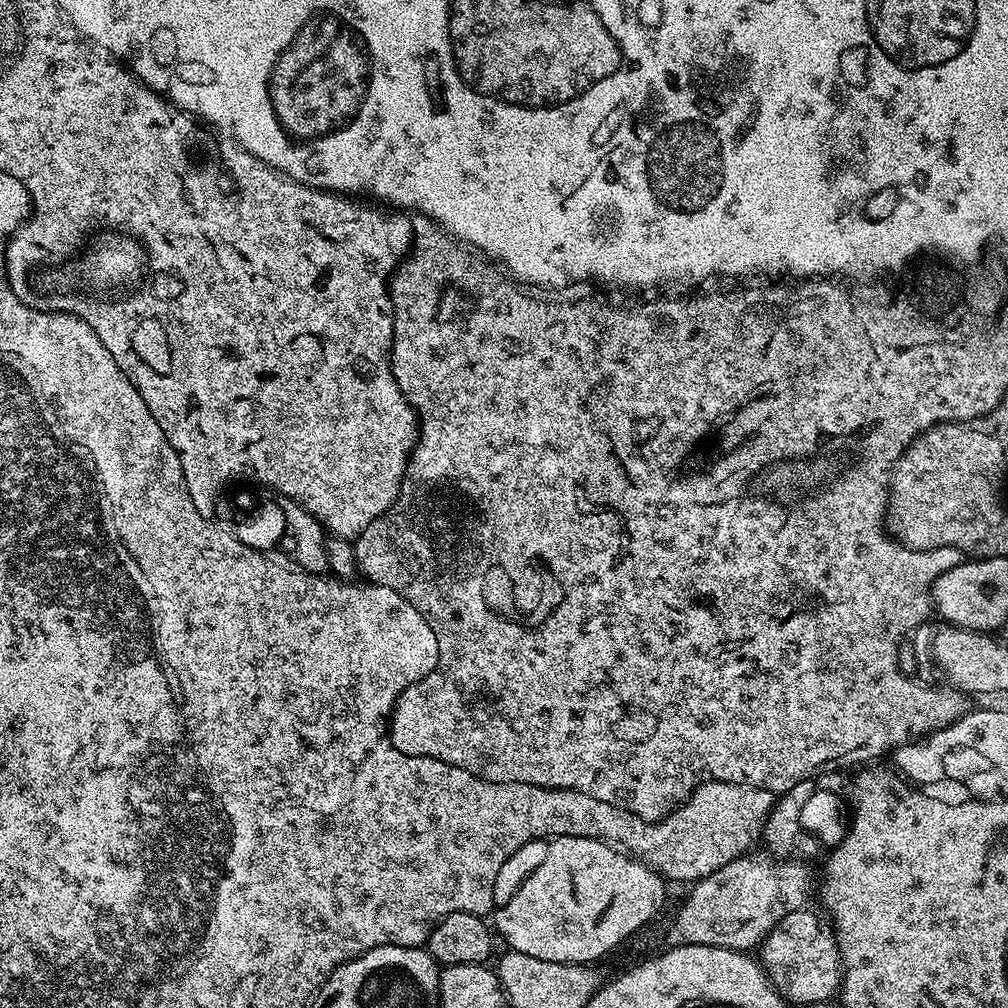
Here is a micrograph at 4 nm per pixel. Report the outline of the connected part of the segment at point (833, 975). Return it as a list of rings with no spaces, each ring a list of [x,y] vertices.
[[[808,911],[786,914],[786,918],[778,922],[778,926],[768,931],[758,948],[758,959],[764,966],[764,973],[777,992],[792,1006],[820,1004],[831,996],[833,999],[839,993],[842,983],[842,965],[836,945],[836,933],[819,911]]]

